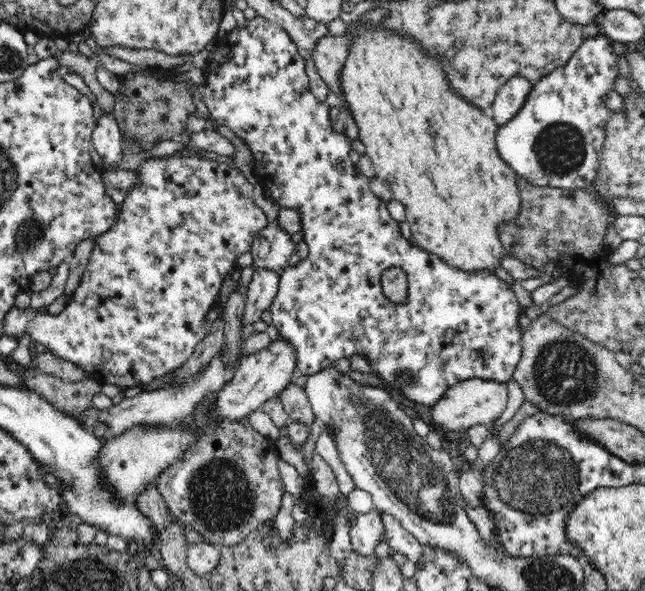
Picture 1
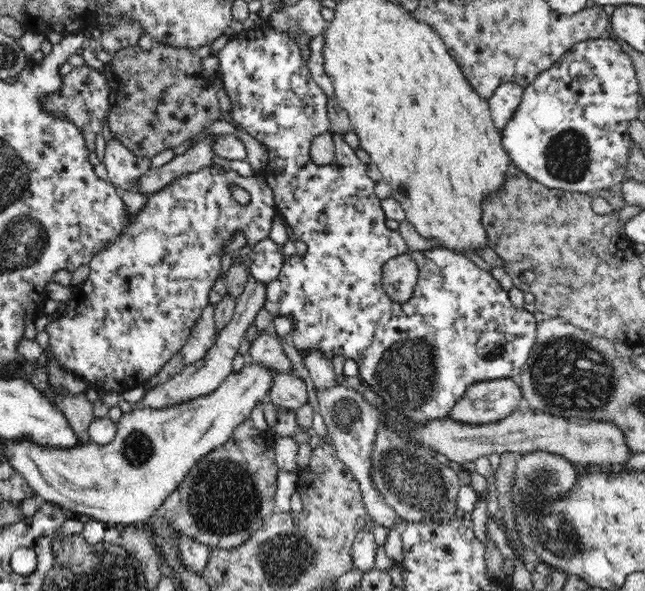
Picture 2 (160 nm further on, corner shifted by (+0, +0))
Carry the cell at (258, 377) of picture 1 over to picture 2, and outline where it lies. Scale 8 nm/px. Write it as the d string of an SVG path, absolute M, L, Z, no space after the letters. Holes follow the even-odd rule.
M254 362L246 363L237 372L230 373L222 384L210 394L199 396L193 401L181 402L176 406L161 409L135 406L130 412L122 413L116 423L116 434L105 445L90 442L88 445L60 449L48 447L34 441L15 441L2 439L3 455L9 460L14 470L17 470L24 481L33 488L36 496L44 501L54 503L63 508L72 517L85 515L93 521L101 521L107 525L118 527L137 524L143 526L172 495L192 466L208 452L232 436L236 426L240 426L254 410L259 402L268 400L268 391L272 386L274 370L260 366Z

